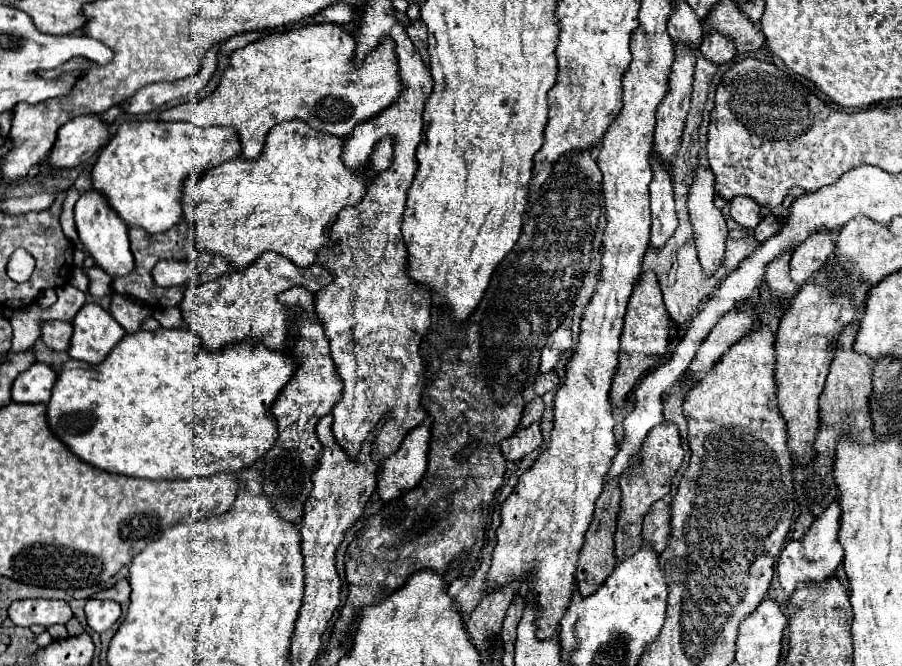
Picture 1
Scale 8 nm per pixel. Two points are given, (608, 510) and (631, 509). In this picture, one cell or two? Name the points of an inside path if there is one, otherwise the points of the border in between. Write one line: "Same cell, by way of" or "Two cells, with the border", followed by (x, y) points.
Two cells, with the border (619, 479), (619, 485), (621, 488), (621, 510), (618, 514), (617, 530), (616, 535), (614, 536), (615, 551), (619, 561)

